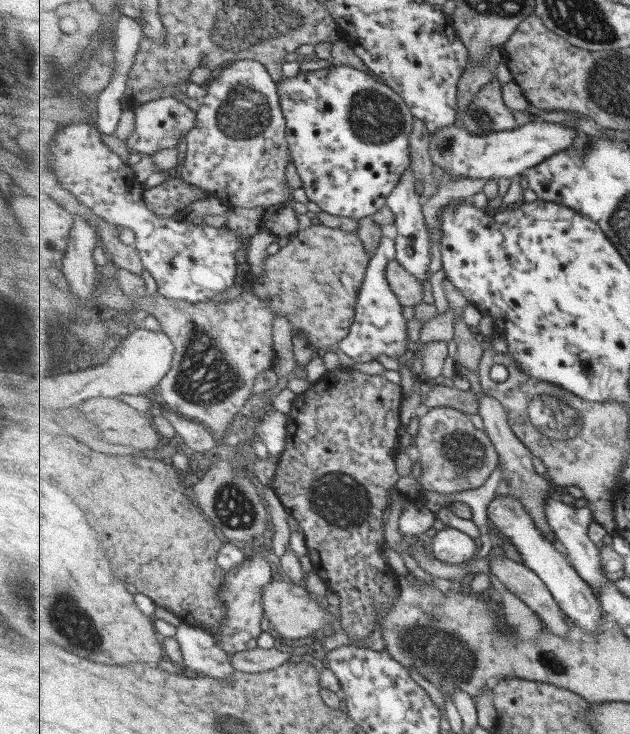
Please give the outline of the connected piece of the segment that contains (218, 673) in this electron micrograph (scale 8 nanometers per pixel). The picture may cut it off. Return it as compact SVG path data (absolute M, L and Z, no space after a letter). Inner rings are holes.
M179 624L175 638L180 646L183 664L189 674L205 674L209 678L230 680L235 668L231 664L231 654L225 652L212 634L202 628Z

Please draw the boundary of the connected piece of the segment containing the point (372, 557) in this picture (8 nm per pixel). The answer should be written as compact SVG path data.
M349 367L329 370L323 379L311 384L305 394L296 396L287 428L287 448L280 457L277 474L271 487L303 530L313 571L340 597L339 627L348 634L350 643L362 643L369 634L377 632L383 611L391 609L399 593L399 578L381 556L385 528L383 516L389 492L399 482L394 458L401 437L401 402L404 401L400 384L387 380L383 374L369 375Z

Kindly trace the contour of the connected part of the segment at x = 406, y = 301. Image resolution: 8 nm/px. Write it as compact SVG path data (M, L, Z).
M396 258L391 260L386 268L387 279L393 292L399 297L403 306L417 306L423 300L421 281L409 272Z

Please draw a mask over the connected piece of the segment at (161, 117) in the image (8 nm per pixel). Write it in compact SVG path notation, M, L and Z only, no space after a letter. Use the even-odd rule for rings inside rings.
M169 95L143 103L134 112L136 114L135 130L126 141L126 146L128 150L135 150L140 155L152 155L163 148L177 147L179 138L186 138L187 133L197 122L197 112L191 110L178 98Z

